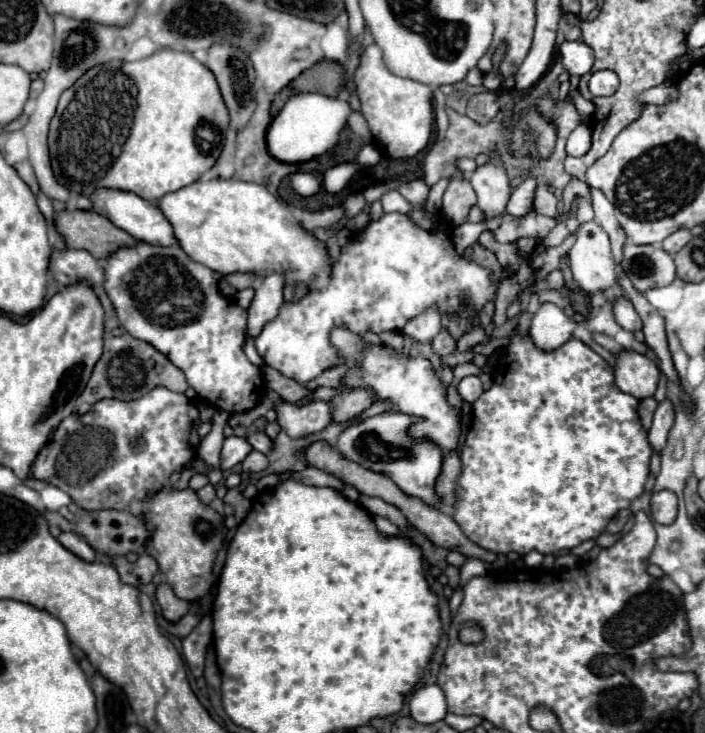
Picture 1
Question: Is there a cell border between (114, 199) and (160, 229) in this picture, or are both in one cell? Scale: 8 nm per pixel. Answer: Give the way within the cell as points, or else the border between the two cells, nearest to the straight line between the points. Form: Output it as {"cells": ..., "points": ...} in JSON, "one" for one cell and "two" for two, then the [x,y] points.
{"cells":"one","points":[[139,231]]}

